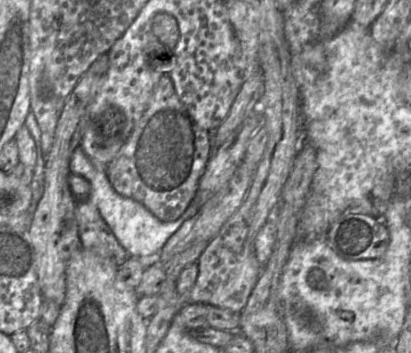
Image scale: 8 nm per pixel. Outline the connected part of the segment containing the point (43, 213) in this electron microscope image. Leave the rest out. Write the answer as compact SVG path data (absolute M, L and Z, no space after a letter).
M108 52L102 54L83 74L66 100L55 130L53 145L46 154L44 194L28 230L36 254L38 284L44 299L62 306L66 295L66 268L72 254L82 247L76 218L77 199L72 194L68 176L74 150L81 143L86 126L88 105L99 89L109 66Z

